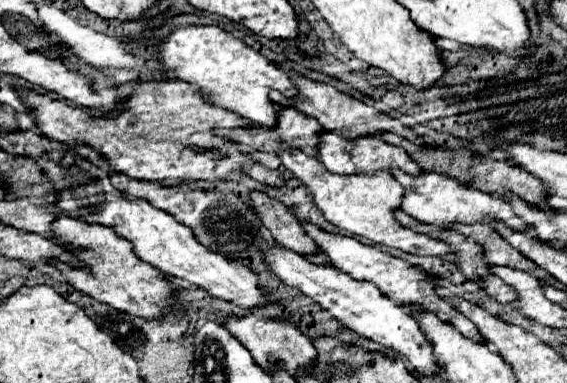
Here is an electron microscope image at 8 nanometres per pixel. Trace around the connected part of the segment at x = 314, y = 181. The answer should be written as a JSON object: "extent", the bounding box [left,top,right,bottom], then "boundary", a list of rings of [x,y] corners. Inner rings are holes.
{"extent":[297,155,453,257],"boundary":[[[303,155],[299,159],[301,167],[307,169],[309,177],[297,177],[307,185],[315,197],[317,207],[323,211],[325,219],[333,223],[339,229],[345,229],[353,235],[359,235],[367,241],[373,241],[377,245],[387,245],[405,253],[415,255],[433,255],[433,257],[445,257],[451,255],[453,249],[433,237],[415,233],[407,227],[403,227],[395,219],[395,211],[401,207],[401,199],[405,195],[405,189],[393,179],[389,173],[373,173],[373,175],[333,175],[325,169],[325,165],[309,155]]]}

